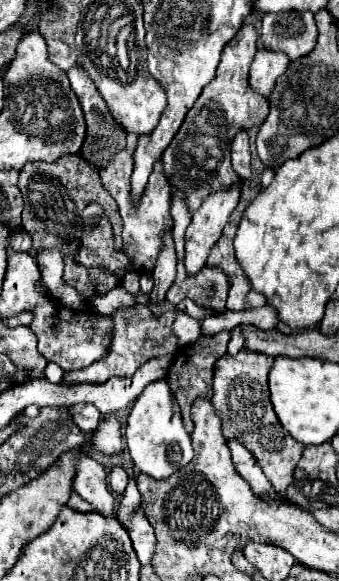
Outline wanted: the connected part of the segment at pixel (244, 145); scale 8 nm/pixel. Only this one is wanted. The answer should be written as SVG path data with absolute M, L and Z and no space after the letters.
M238 132L232 142L232 166L240 178L252 176L252 156L250 156L250 140L248 132Z

